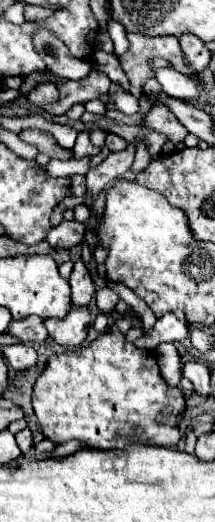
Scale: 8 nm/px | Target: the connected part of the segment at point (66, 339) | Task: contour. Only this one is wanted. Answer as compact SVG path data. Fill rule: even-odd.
M71 307L65 319L47 319L45 327L49 337L67 347L79 347L87 337L87 327L91 325L89 307Z

